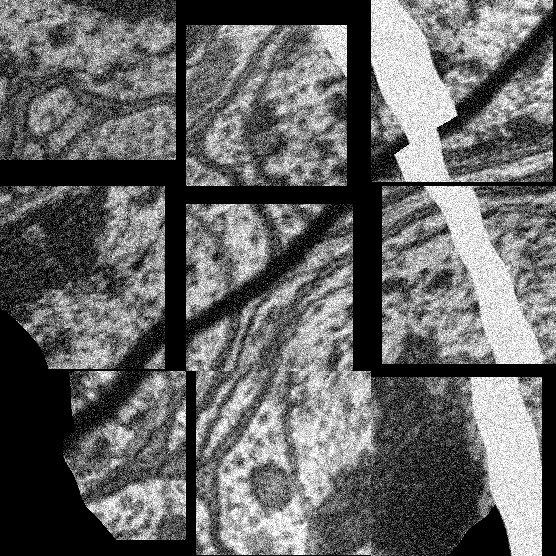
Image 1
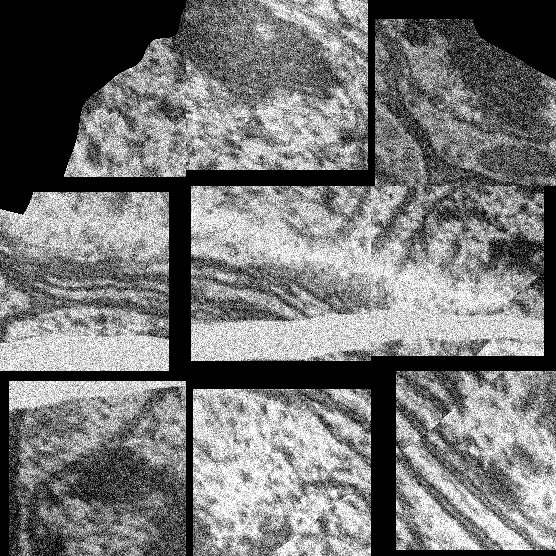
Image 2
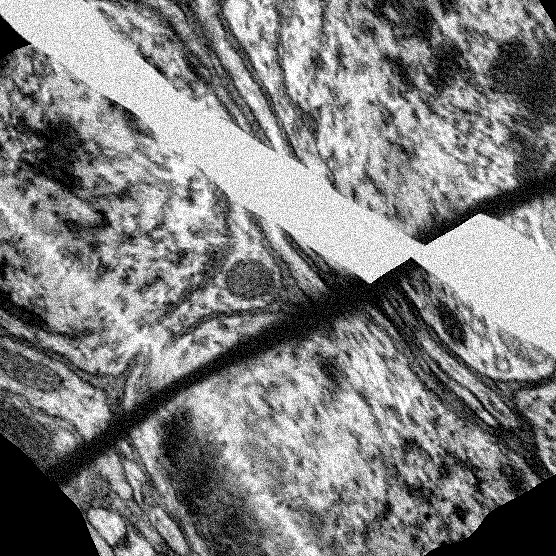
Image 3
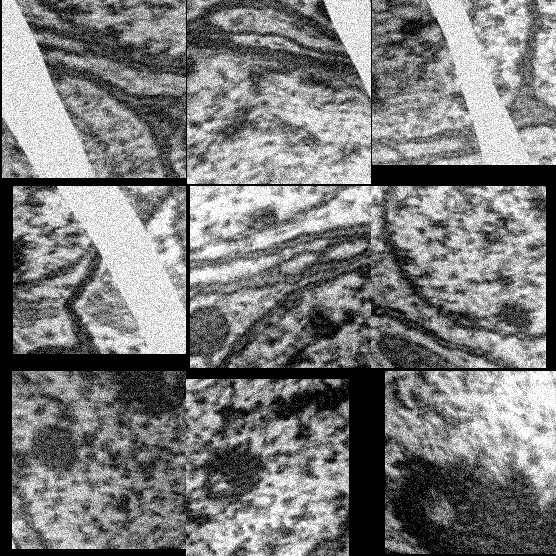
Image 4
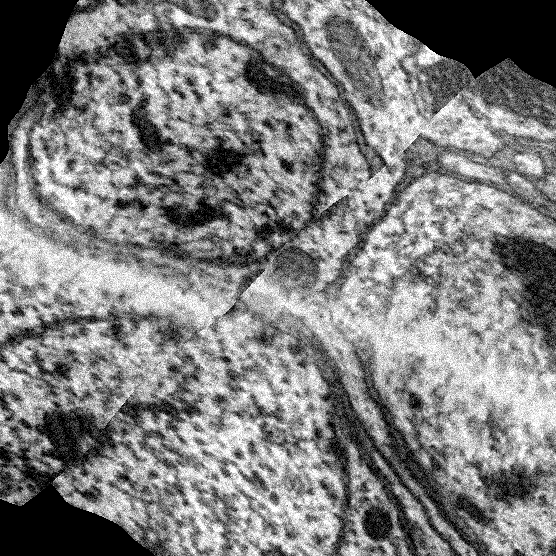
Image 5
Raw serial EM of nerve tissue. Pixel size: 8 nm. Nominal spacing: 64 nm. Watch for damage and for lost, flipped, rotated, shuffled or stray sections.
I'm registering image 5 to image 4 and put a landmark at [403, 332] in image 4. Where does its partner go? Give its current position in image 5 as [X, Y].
[364, 121]

